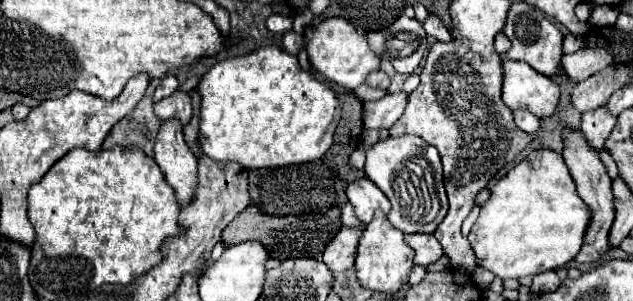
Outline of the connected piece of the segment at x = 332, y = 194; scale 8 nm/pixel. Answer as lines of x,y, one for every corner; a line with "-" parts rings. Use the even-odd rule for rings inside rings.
353,92
339,96
343,106
343,118
339,128
335,130
335,142
327,150
327,154
311,164
303,166
287,166
275,170
251,170
249,172
249,186
261,186
261,206
249,204
233,222
223,230
221,240
225,246
239,244
245,240
261,242
271,258
293,258
293,256
311,256
319,258
331,236
339,232
341,222
341,206
347,202
345,186
347,178
351,180
361,178
361,172
353,172
347,164
349,154
357,148
359,136
363,132
361,126
361,110
363,104
355,98

